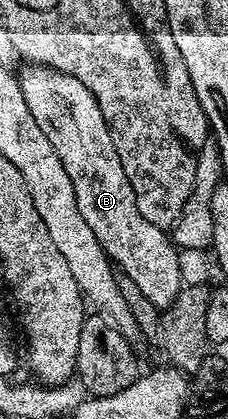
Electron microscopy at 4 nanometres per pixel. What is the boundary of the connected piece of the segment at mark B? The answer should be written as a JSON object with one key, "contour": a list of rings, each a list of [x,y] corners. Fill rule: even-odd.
{"contour":[[[29,63],[19,71],[23,97],[27,101],[27,109],[31,109],[31,117],[35,117],[35,125],[43,129],[47,141],[51,141],[55,153],[59,153],[59,161],[63,161],[63,169],[67,169],[67,177],[71,177],[71,185],[75,185],[75,201],[79,213],[83,213],[83,221],[87,221],[91,233],[103,245],[105,254],[119,268],[124,277],[131,277],[139,285],[144,296],[157,308],[164,309],[176,299],[183,286],[179,277],[178,248],[172,238],[162,228],[151,225],[139,213],[135,205],[135,189],[131,189],[131,181],[127,181],[127,173],[123,173],[123,161],[119,161],[119,153],[115,149],[115,141],[111,141],[111,133],[107,129],[107,121],[103,121],[103,113],[87,85],[75,77],[63,74],[39,63]]]}

